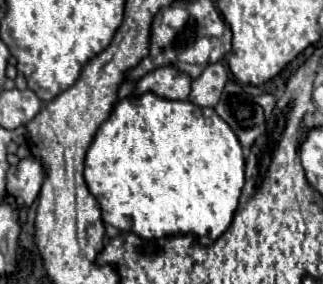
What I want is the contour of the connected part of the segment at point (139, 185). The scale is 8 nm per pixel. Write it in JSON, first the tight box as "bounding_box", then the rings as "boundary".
{"bounding_box":[85,92,245,246],"boundary":[[[151,92],[137,96],[137,98],[125,98],[121,100],[111,116],[107,118],[107,122],[101,124],[101,128],[95,134],[93,144],[87,150],[87,158],[85,158],[85,182],[89,192],[97,198],[99,206],[101,206],[101,216],[105,224],[111,224],[113,228],[121,230],[121,232],[133,232],[141,238],[163,238],[163,236],[197,236],[201,246],[211,246],[231,224],[233,214],[237,210],[237,202],[241,196],[241,188],[245,182],[245,158],[243,158],[243,148],[237,140],[237,136],[233,134],[233,130],[229,128],[229,124],[225,120],[221,120],[217,116],[217,112],[213,108],[201,108],[191,104],[189,100],[165,100],[159,98]]]}

